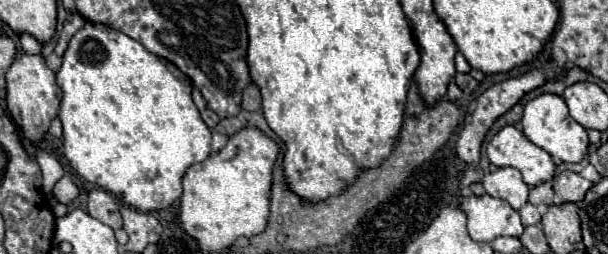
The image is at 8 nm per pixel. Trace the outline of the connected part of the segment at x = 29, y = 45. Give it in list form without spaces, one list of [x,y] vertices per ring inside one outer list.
[[[21,34],[21,36],[19,36],[19,42],[21,42],[21,48],[23,48],[27,54],[37,54],[37,52],[41,52],[41,44],[39,44],[33,36],[29,36],[29,34]]]

